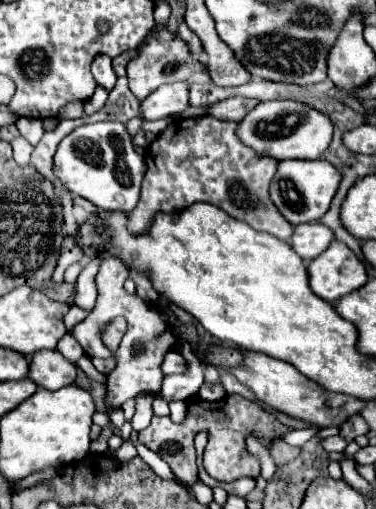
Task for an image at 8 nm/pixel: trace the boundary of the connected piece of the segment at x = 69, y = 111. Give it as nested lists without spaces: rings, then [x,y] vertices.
[[[76,100],[72,104],[66,104],[60,110],[60,114],[58,114],[60,120],[64,120],[64,118],[80,118],[80,116],[84,116],[84,102],[82,100]]]

